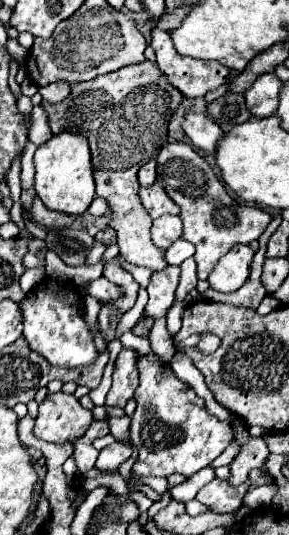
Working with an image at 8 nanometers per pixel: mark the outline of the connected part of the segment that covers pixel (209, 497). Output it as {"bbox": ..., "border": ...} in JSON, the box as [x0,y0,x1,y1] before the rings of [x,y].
{"bbox":[196,478,250,514],"border":[[[214,478],[208,486],[204,486],[196,498],[208,506],[210,512],[218,512],[218,514],[224,514],[224,512],[234,512],[240,508],[242,504],[242,496],[246,494],[246,490],[250,488],[250,480],[246,480],[244,484],[240,486],[232,486],[228,480],[220,480],[220,478]]]}

